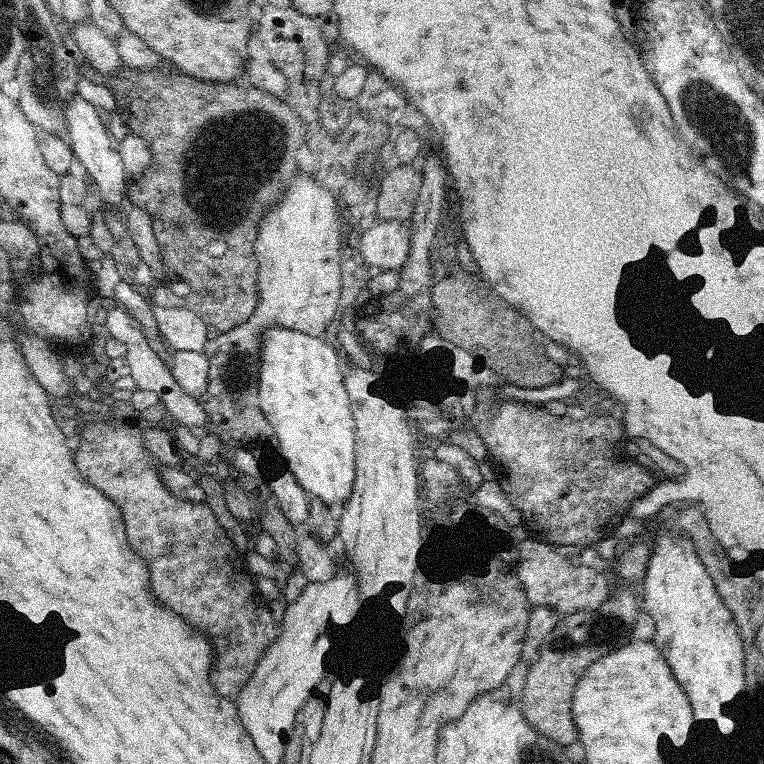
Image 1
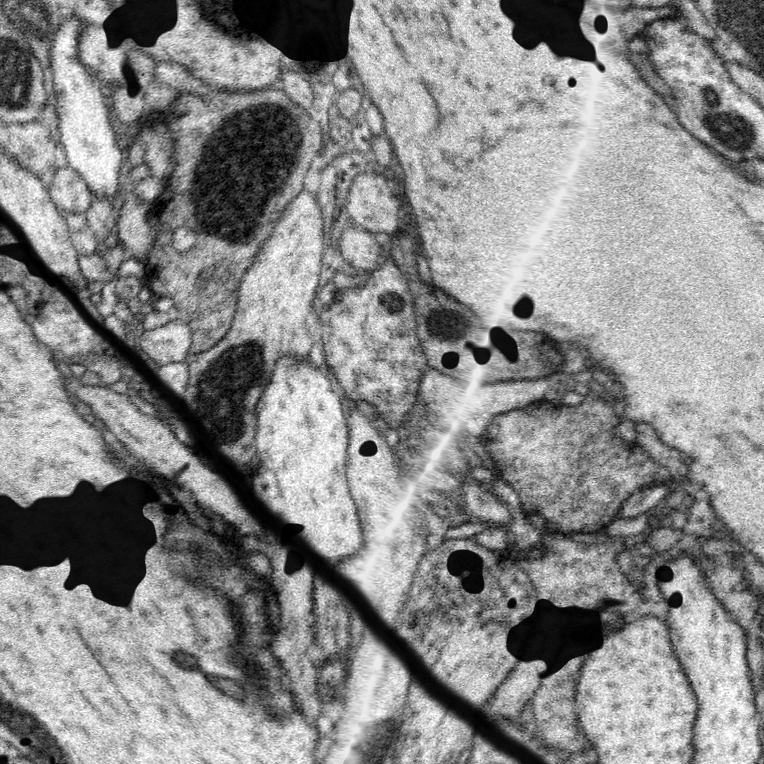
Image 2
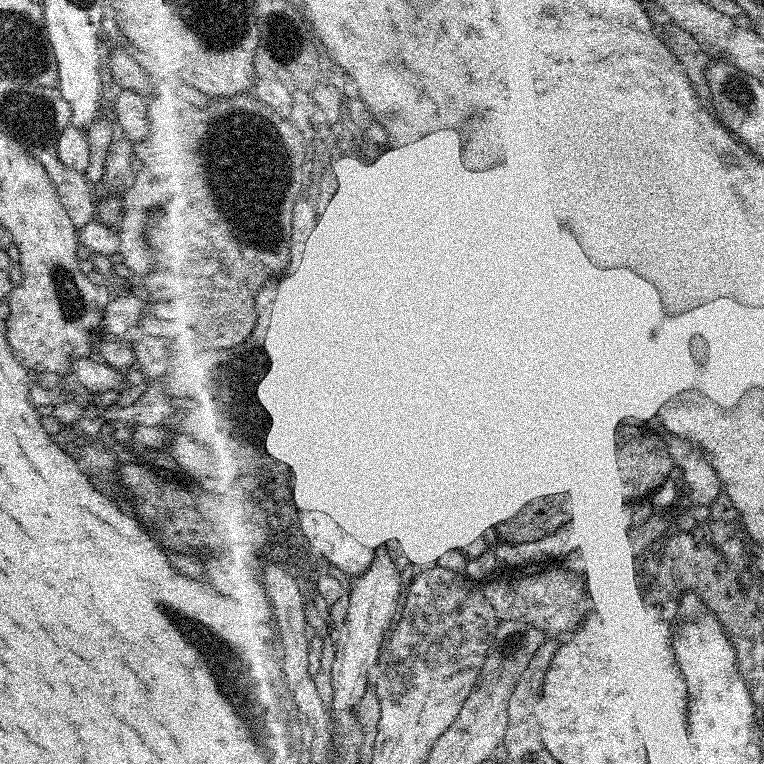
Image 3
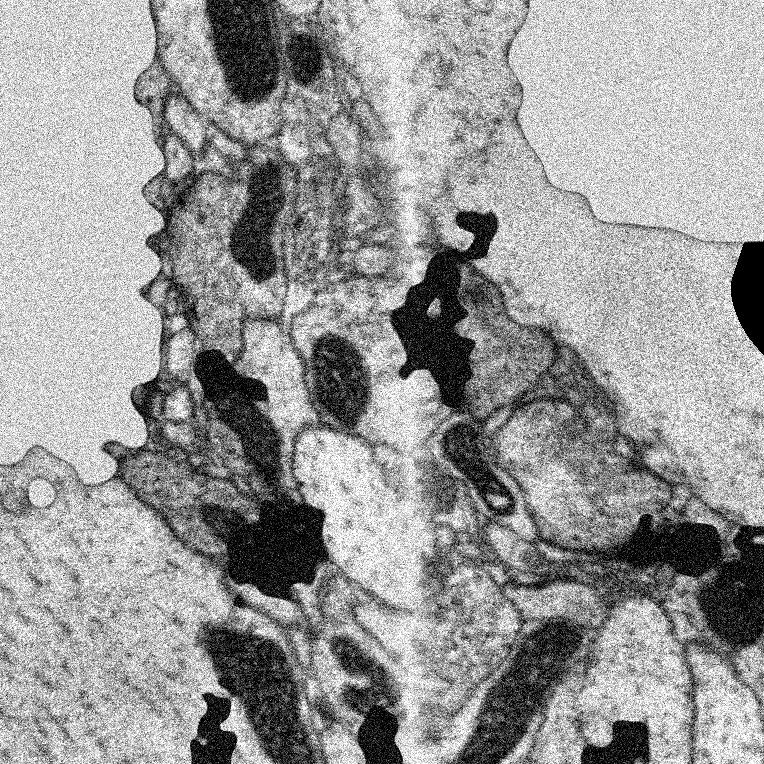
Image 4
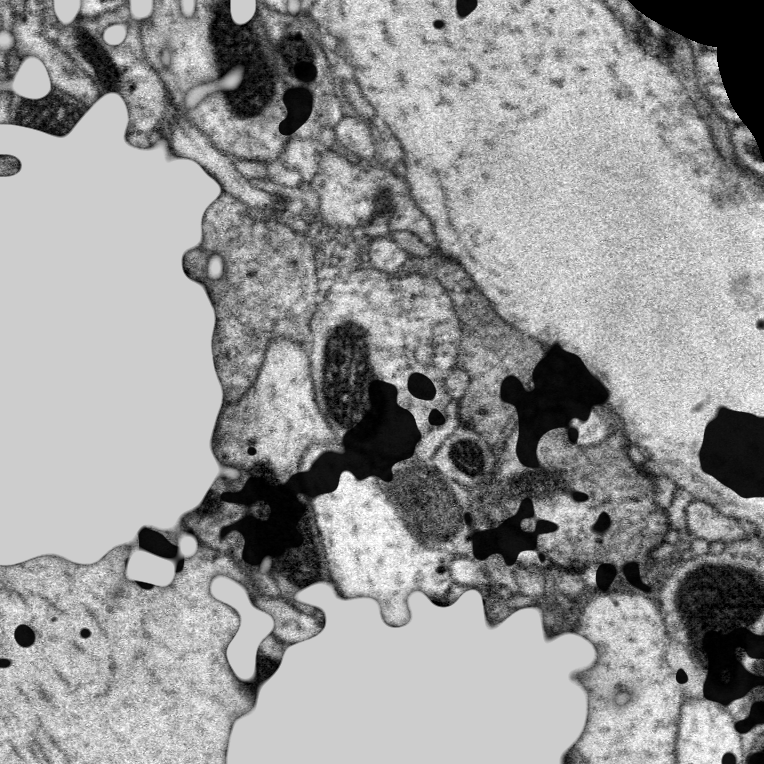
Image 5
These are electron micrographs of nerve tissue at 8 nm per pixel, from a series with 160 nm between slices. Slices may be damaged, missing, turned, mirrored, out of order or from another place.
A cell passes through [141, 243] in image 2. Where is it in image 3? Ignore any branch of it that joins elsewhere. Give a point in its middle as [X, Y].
[119, 177]

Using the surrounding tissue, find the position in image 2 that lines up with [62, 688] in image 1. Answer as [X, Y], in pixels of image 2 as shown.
[19, 649]

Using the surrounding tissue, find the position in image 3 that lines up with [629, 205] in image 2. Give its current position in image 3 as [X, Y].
[645, 186]

